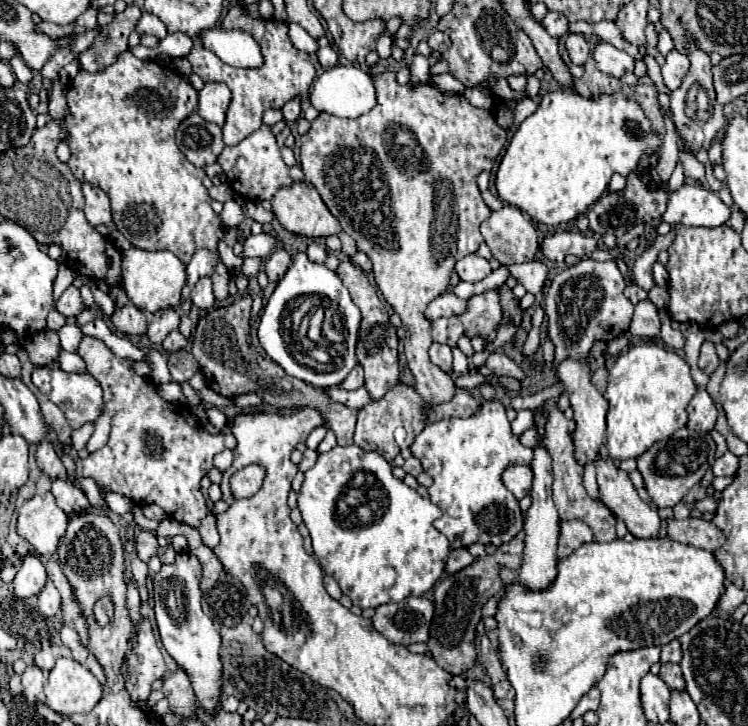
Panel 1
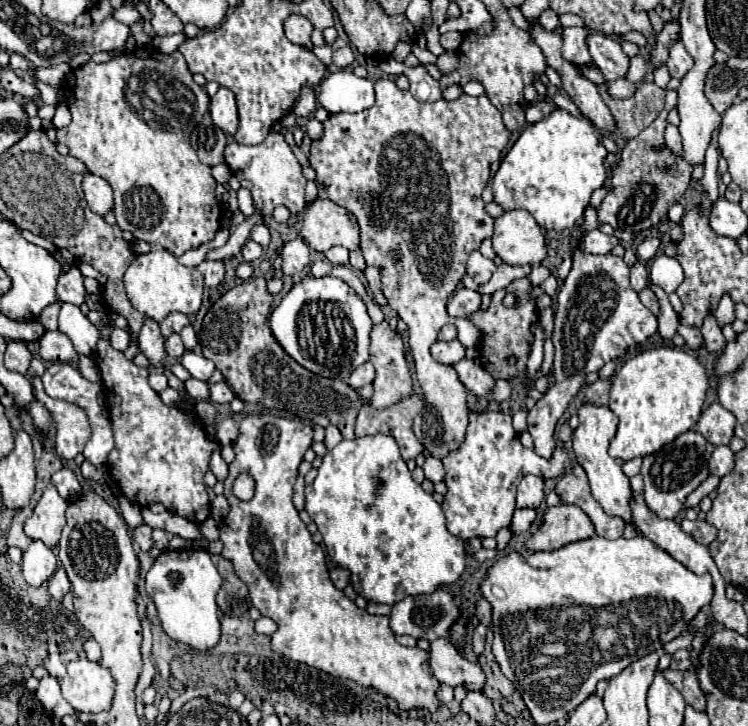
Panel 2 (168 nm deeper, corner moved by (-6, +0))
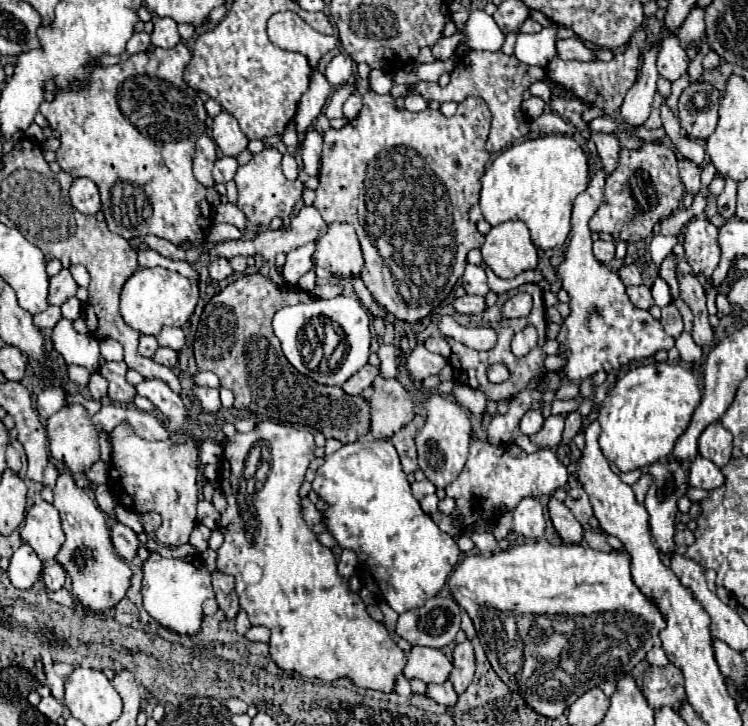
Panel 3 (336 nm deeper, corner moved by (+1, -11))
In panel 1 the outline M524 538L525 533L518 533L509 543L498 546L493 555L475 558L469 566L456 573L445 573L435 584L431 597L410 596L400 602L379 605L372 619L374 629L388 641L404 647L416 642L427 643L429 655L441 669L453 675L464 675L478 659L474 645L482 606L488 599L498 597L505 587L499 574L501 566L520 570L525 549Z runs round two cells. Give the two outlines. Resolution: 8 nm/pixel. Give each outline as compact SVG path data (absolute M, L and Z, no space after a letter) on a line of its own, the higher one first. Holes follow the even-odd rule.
M518 533L509 543L498 546L498 550L493 555L487 554L481 558L475 558L475 561L460 571L453 574L445 573L443 578L435 584L431 593L435 612L427 647L429 655L447 673L464 675L477 661L477 649L474 645L482 606L488 599L498 597L505 587L499 574L501 566L520 570L525 549L524 538L525 533Z
M430 595L406 597L400 602L385 603L375 609L374 629L397 645L427 643L435 606Z

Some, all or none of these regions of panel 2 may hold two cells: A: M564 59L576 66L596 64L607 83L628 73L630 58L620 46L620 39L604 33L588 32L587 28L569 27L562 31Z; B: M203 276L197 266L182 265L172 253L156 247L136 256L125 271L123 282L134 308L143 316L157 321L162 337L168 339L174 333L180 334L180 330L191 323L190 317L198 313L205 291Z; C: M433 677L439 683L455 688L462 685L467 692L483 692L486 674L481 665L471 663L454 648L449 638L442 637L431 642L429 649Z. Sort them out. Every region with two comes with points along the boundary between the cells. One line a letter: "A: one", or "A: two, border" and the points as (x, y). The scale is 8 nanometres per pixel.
A: two, border (589, 32), (586, 37), (586, 44), (592, 61)
B: two, border (189, 317), (183, 312), (173, 311), (158, 323)
C: one

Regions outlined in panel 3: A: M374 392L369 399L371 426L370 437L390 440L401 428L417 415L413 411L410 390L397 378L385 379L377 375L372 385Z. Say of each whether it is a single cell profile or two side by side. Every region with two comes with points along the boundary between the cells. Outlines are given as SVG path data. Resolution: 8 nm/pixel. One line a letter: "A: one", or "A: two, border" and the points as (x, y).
A: one

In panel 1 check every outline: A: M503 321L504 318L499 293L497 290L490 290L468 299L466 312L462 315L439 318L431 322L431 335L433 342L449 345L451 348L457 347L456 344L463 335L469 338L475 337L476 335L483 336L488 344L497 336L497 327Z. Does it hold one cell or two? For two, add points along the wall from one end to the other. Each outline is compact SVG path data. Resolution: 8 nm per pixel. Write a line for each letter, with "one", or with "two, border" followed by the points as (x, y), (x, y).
A: one

